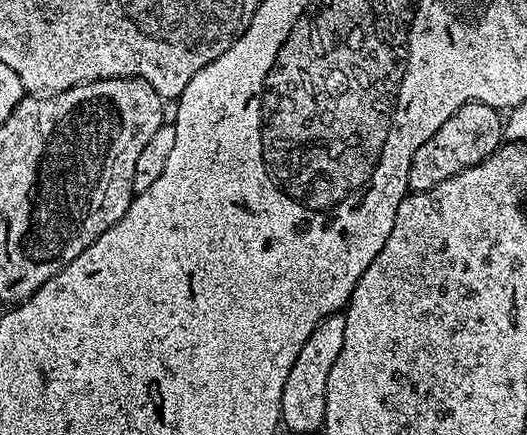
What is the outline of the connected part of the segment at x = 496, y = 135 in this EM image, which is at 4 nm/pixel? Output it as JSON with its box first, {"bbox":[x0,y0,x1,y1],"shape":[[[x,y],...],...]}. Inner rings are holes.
{"bbox":[408,102,505,191],"shape":[[[467,102],[458,108],[458,112],[454,112],[454,116],[450,116],[450,120],[446,120],[446,124],[442,124],[442,128],[438,128],[438,132],[434,132],[434,136],[430,136],[430,140],[426,140],[418,152],[414,152],[408,177],[409,191],[434,188],[442,184],[442,180],[450,180],[450,176],[458,176],[458,172],[492,155],[505,137],[505,123],[500,114],[497,107],[481,102]]]}

